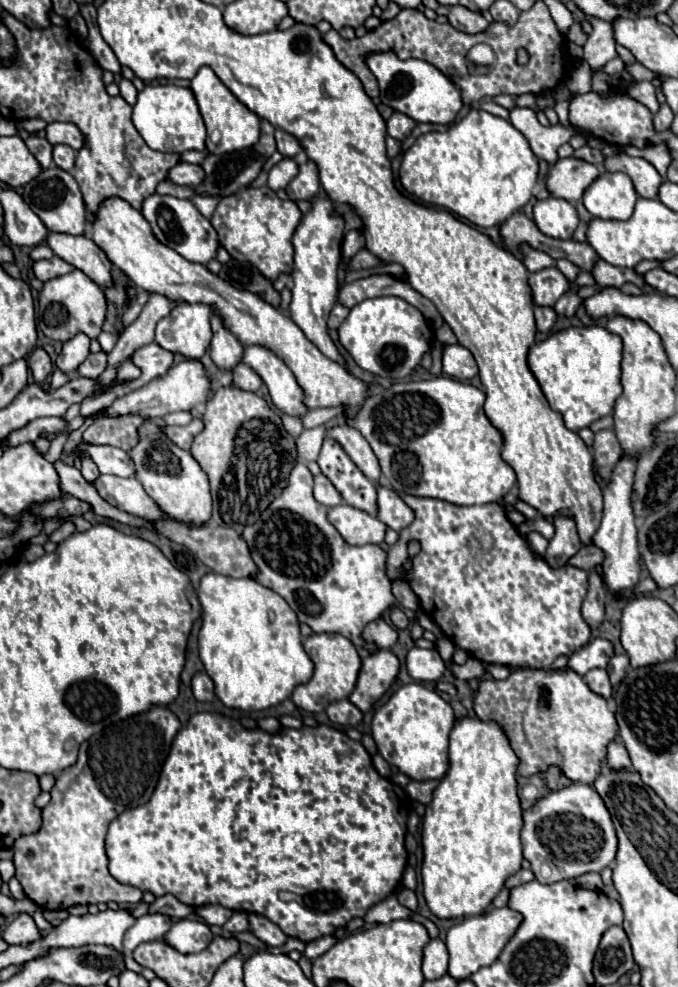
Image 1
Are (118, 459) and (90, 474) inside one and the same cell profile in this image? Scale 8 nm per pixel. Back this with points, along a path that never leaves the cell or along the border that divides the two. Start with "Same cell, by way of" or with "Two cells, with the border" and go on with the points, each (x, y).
Two cells, with the border (81, 457), (82, 454), (91, 457), (91, 459), (94, 460), (94, 462), (97, 464), (100, 474)

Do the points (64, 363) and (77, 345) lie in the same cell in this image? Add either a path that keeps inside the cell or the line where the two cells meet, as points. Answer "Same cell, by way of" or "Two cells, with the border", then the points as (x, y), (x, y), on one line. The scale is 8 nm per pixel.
Same cell, by way of (76, 358)

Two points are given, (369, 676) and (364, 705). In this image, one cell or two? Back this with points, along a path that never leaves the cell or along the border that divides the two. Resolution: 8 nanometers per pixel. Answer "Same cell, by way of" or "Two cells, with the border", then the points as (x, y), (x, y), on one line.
Same cell, by way of (366, 691)

